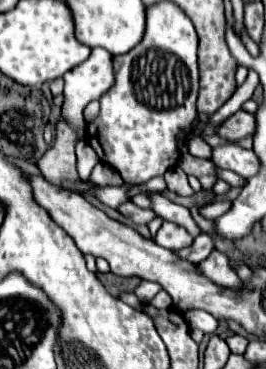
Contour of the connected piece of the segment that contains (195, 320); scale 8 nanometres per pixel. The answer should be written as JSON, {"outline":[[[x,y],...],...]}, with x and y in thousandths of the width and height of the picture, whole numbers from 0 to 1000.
{"outline":[[[695,843],[695,864],[718,892],[748,892],[763,902],[808,902],[816,864],[778,843]]]}

